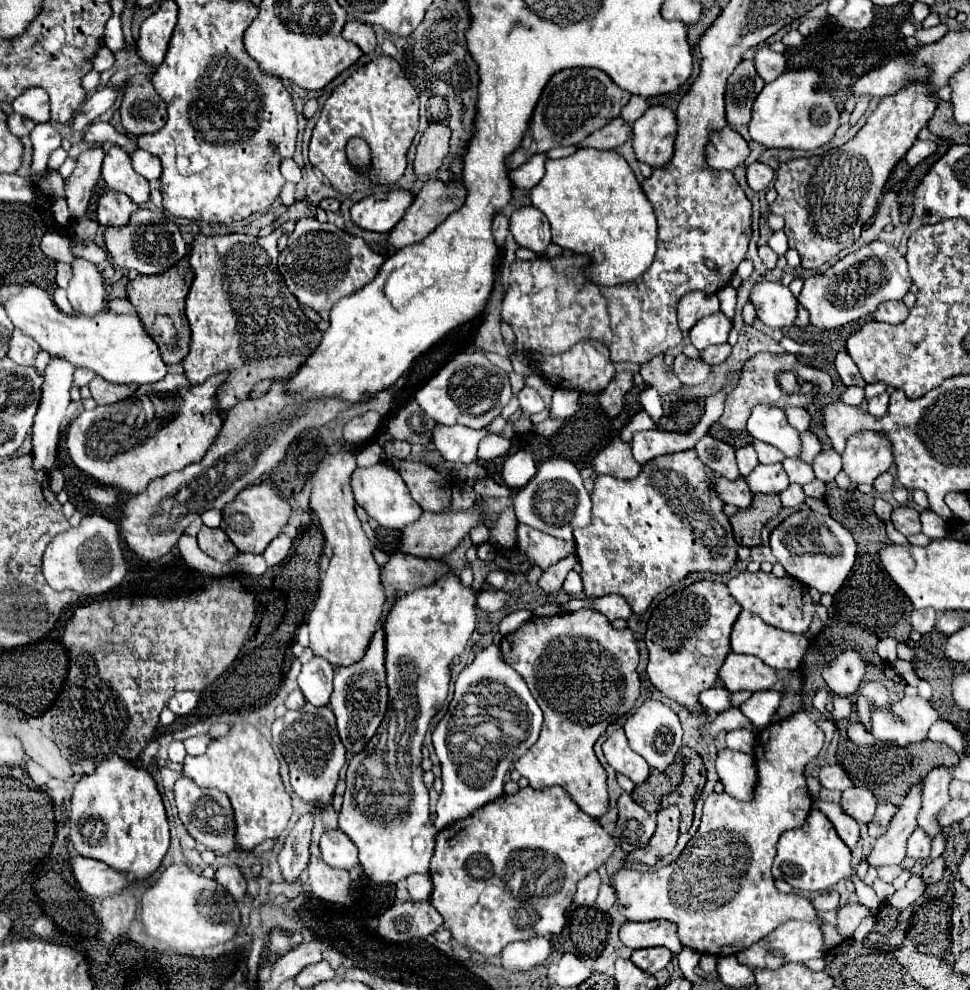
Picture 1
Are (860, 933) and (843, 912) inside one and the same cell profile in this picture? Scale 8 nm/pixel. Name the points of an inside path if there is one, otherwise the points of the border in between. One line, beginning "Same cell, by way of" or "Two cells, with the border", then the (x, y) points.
Two cells, with the border (853, 938), (854, 931), (856, 931), (858, 925), (860, 925), (860, 923), (863, 921), (863, 918), (866, 918), (868, 915), (875, 913)

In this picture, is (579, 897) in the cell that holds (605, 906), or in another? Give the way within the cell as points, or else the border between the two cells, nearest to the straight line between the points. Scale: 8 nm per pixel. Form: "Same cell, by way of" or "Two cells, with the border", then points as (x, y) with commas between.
Two cells, with the border (594, 906), (594, 903), (596, 902), (599, 893), (599, 888), (601, 887), (601, 882), (603, 881)

